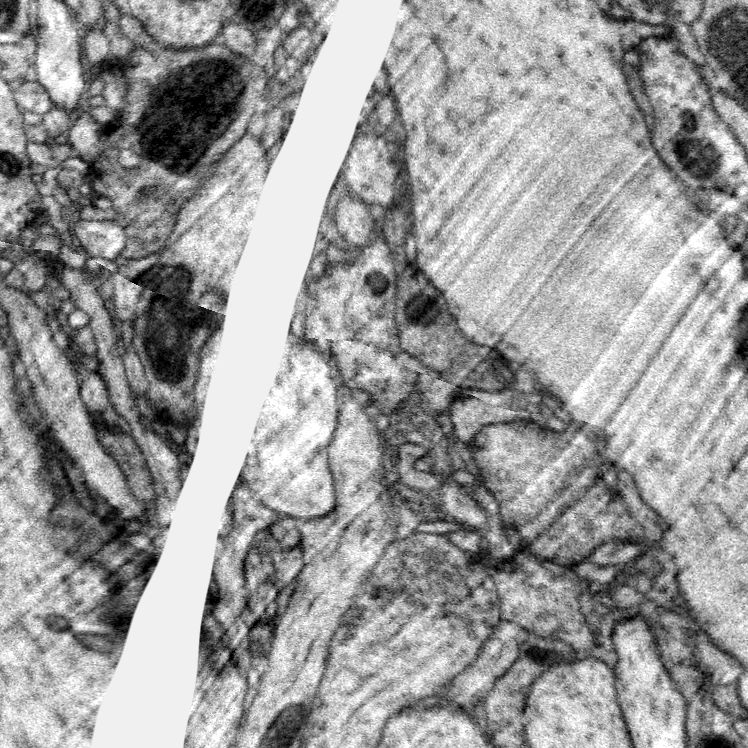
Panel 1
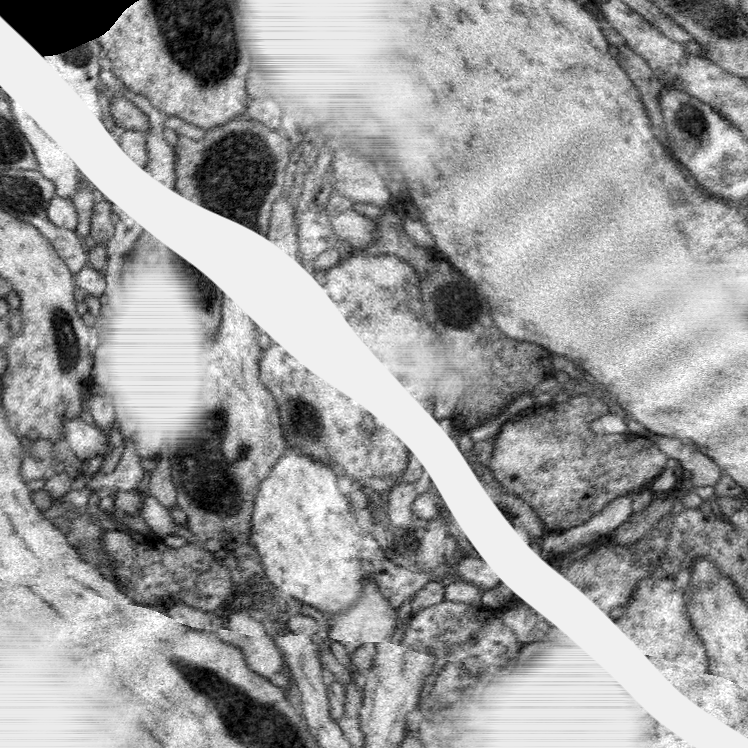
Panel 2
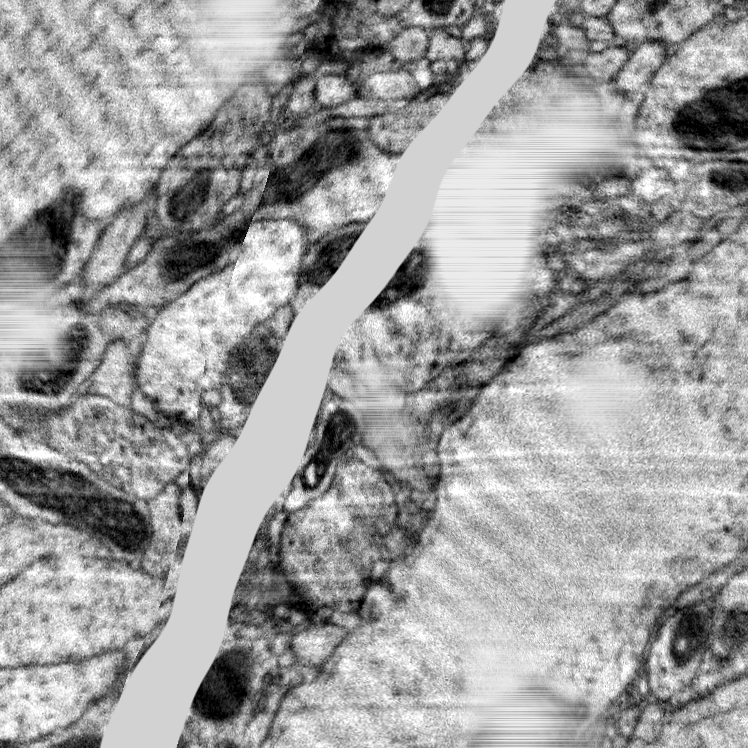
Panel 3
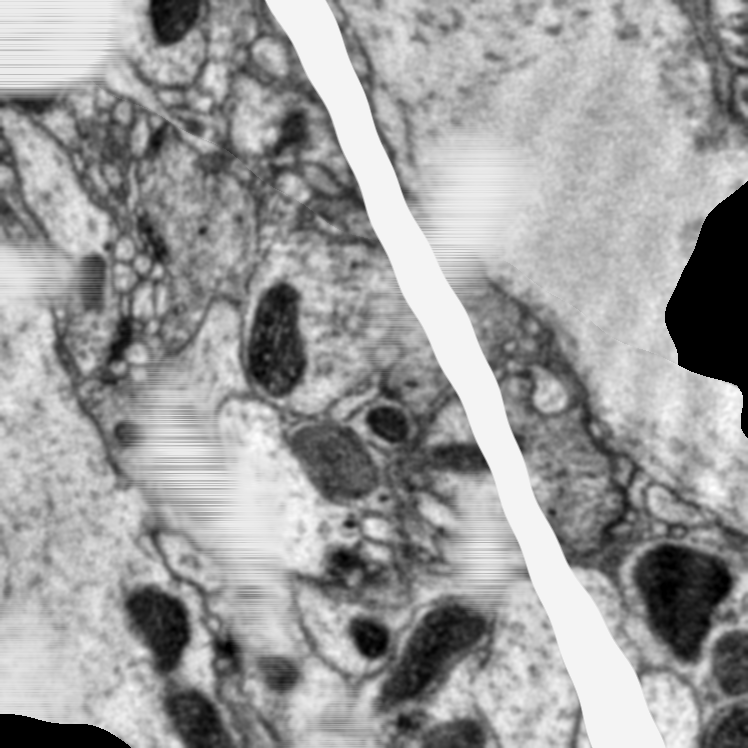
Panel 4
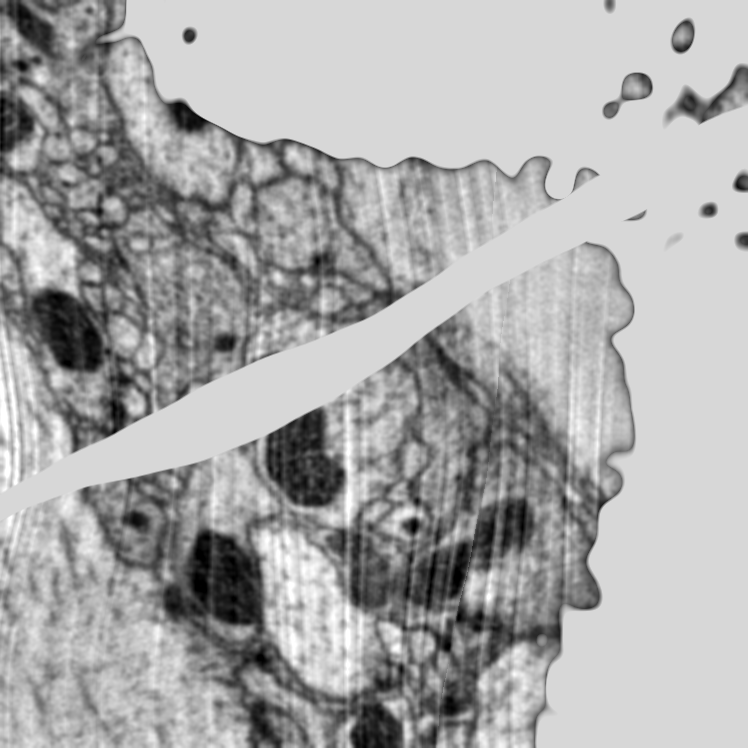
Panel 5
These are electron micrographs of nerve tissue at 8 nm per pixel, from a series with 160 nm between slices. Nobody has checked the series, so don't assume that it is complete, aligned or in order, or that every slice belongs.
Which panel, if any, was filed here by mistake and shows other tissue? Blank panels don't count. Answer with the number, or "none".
none

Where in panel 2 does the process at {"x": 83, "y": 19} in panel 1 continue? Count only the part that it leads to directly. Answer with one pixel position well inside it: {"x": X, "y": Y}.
{"x": 126, "y": 115}

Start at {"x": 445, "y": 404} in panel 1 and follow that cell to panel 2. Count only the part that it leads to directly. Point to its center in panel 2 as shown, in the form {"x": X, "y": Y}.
{"x": 449, "y": 390}

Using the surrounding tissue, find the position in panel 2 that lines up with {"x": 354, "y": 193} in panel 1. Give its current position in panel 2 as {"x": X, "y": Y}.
{"x": 350, "y": 201}

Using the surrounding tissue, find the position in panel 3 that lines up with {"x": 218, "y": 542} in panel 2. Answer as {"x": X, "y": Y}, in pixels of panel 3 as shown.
{"x": 240, "y": 217}

